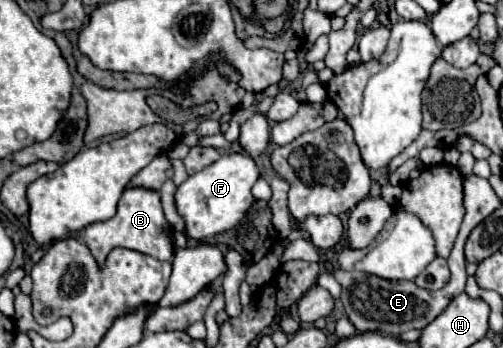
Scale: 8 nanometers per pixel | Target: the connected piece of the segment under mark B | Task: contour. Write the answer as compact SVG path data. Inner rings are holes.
M129 187L123 191L117 213L109 221L93 223L83 231L83 243L91 249L97 265L105 265L105 257L113 247L127 247L133 251L141 251L145 255L151 255L161 261L173 259L173 241L171 241L171 229L163 217L161 201L157 191L141 189L141 187Z

